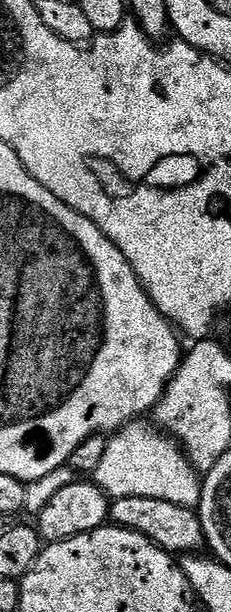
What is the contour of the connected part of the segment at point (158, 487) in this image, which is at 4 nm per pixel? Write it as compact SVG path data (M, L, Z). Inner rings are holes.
M132 423L123 426L108 440L107 450L97 464L93 474L98 485L108 498L148 497L165 499L165 503L195 509L201 492L200 474L195 474L193 466L187 462L185 454L175 441L170 441L163 433L158 433L151 425Z

